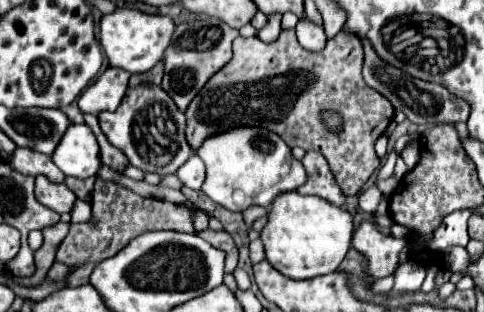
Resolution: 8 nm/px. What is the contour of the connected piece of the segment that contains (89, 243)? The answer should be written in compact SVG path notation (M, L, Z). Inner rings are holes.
M95 181L93 189L93 213L87 223L71 225L69 235L61 241L57 247L55 261L65 263L71 271L67 275L69 287L79 287L89 283L89 275L93 273L93 267L113 255L117 255L133 237L153 231L153 229L175 229L175 231L193 231L193 219L197 209L187 209L183 205L175 205L169 201L161 201L155 197L141 197L125 187L119 187L111 181Z

